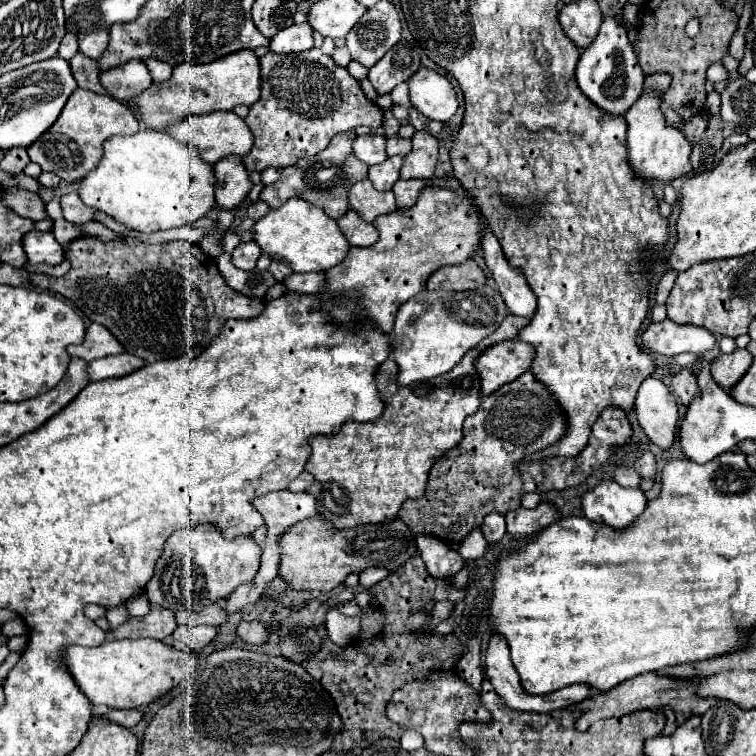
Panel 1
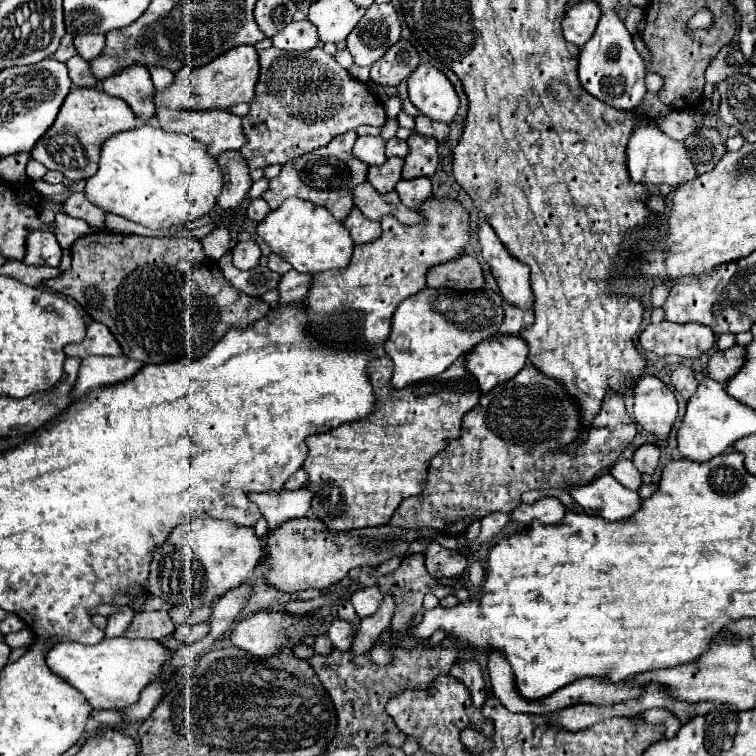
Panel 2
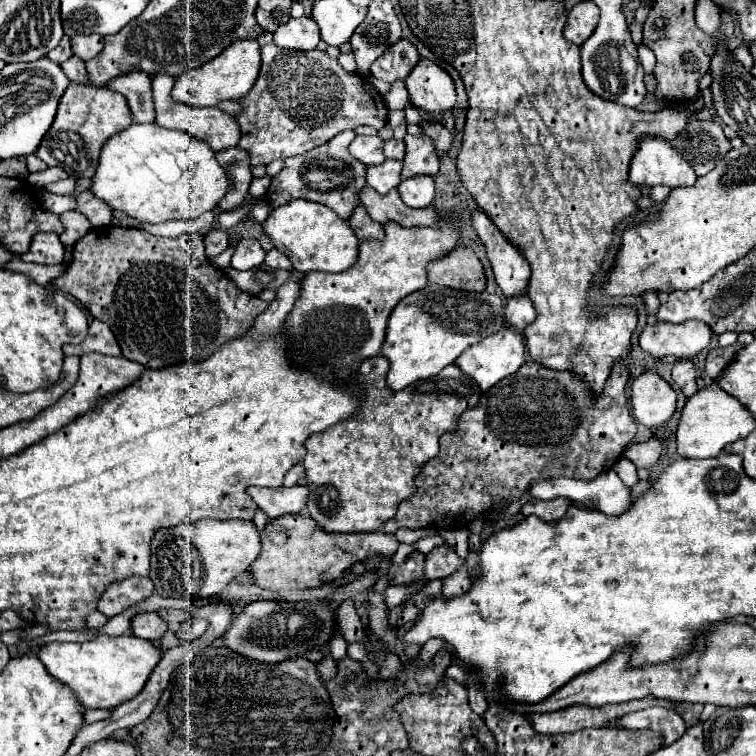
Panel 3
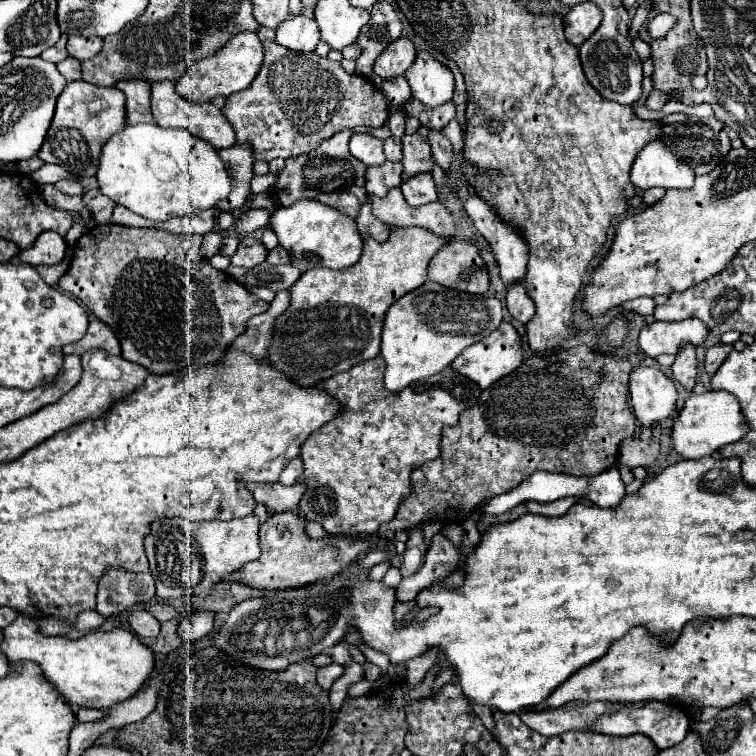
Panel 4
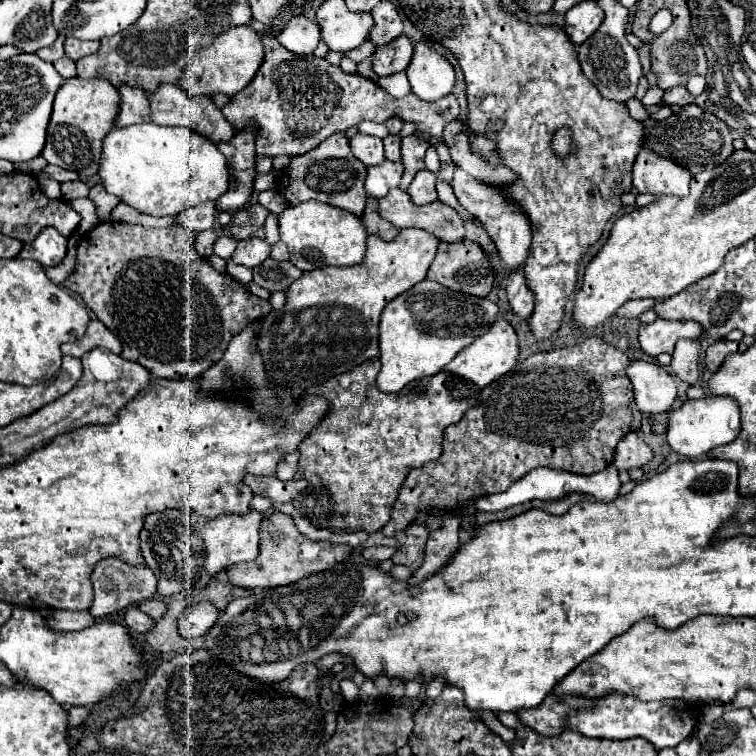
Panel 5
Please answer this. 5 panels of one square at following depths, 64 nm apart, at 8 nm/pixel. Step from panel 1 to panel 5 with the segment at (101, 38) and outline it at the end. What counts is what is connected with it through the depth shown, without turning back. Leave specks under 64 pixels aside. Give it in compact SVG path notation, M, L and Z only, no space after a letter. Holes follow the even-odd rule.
M66 38L66 56L72 60L80 60L84 56L94 54L100 48L100 42L84 42L78 38Z

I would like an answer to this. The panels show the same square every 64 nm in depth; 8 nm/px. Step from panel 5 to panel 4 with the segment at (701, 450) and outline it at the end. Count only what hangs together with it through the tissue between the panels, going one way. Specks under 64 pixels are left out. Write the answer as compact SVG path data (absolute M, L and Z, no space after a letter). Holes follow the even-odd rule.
M708 390L706 394L690 394L684 408L674 420L672 444L682 458L704 458L718 452L730 442L738 442L748 432L748 422L740 410L736 396L724 390Z

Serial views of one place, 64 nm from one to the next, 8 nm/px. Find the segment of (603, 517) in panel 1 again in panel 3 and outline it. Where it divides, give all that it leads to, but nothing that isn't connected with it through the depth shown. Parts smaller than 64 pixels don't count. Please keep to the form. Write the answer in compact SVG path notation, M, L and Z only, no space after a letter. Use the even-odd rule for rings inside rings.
M606 470L602 474L598 474L598 478L584 482L584 480L542 480L542 484L534 484L534 488L528 490L534 498L546 500L546 498L554 498L554 496L564 496L570 498L582 506L586 506L588 510L598 510L604 512L606 516L620 516L624 514L630 506L632 506L632 494L630 488L626 488L622 484L622 480L616 476L614 470Z

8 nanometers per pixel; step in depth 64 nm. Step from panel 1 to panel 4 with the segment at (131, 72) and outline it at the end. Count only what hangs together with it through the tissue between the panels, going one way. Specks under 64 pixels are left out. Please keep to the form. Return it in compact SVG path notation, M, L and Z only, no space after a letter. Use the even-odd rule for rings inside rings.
M120 80L116 88L126 94L126 120L130 124L152 122L150 84L146 80Z

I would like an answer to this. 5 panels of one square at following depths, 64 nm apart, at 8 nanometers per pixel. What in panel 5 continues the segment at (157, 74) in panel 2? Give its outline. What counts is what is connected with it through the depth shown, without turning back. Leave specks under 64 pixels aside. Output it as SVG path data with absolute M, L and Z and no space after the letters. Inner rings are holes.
M160 84L150 94L150 110L152 110L152 122L154 124L160 124L160 126L186 126L186 128L190 128L190 130L206 136L214 144L226 142L226 140L230 140L234 136L232 124L222 116L220 108L208 96L190 98L176 84Z

